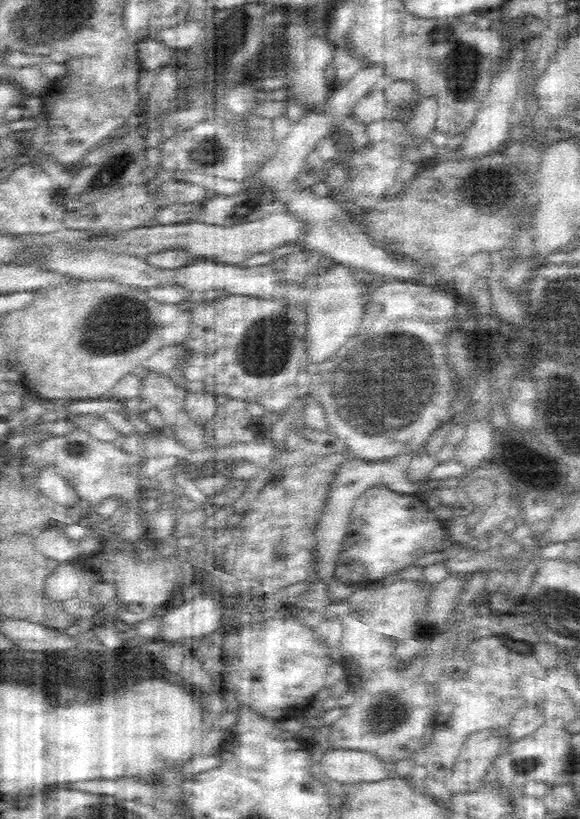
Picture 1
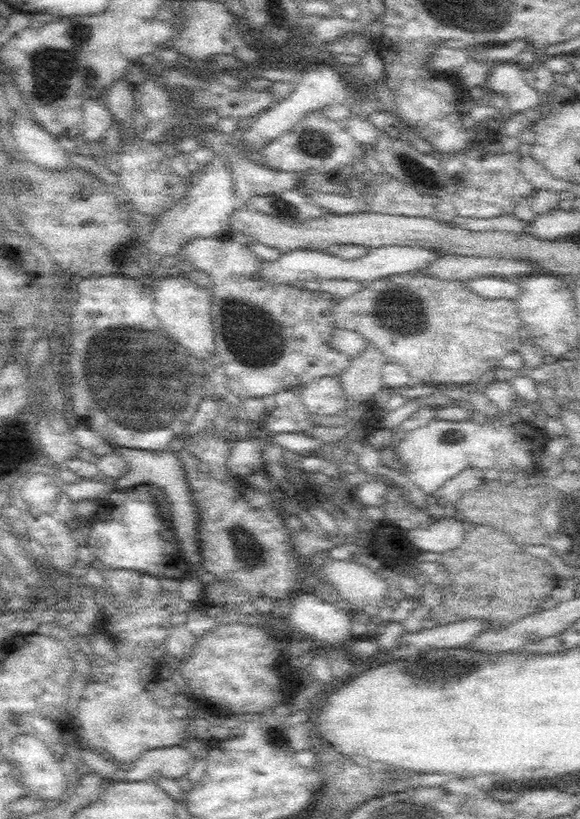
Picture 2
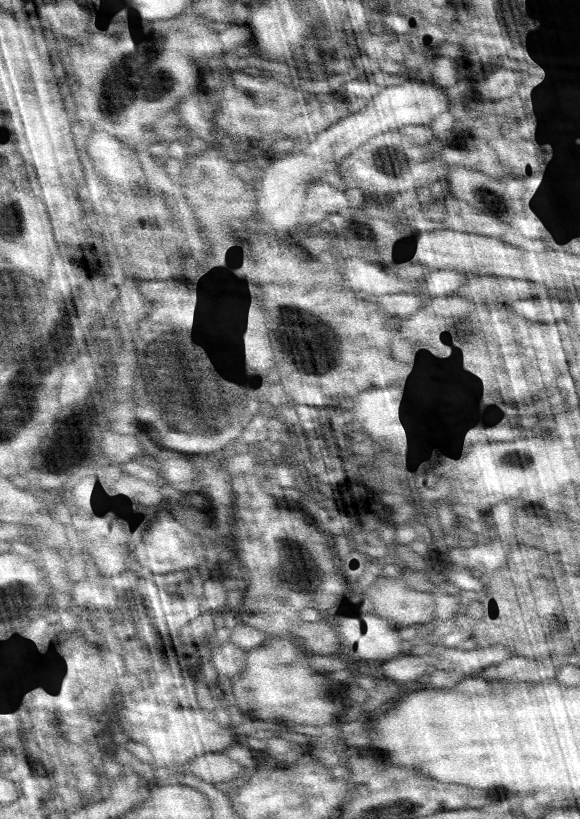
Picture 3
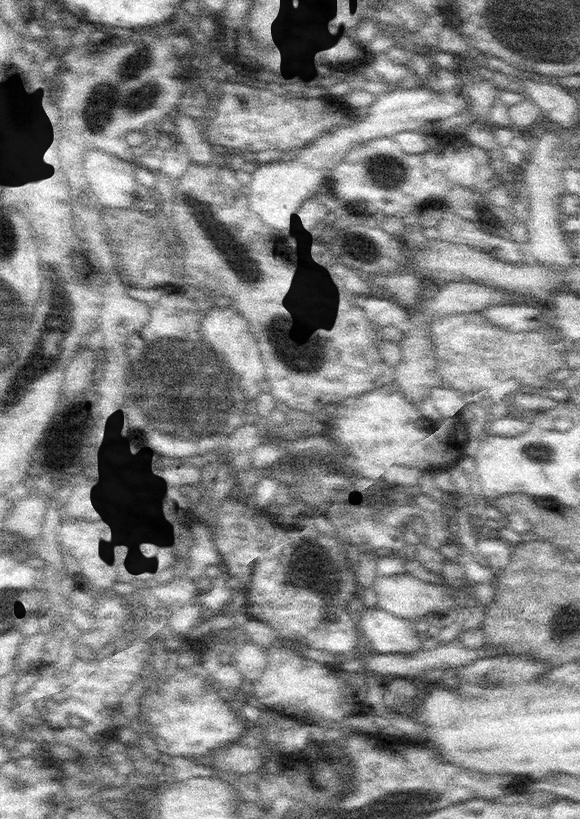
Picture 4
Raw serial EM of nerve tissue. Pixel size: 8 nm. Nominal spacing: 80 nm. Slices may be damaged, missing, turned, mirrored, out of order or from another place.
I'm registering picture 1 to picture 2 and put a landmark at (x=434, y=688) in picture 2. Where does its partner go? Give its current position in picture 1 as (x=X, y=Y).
(x=71, y=694)

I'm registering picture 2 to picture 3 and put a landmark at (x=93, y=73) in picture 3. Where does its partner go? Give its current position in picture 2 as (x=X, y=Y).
(x=22, y=72)

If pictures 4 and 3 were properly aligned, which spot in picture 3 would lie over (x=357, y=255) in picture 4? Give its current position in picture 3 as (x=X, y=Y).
(x=369, y=248)

